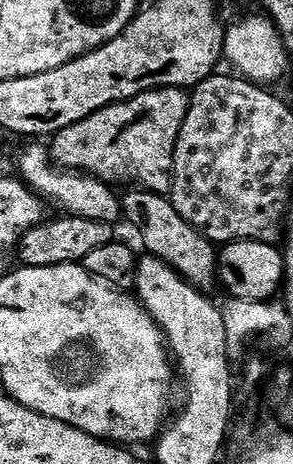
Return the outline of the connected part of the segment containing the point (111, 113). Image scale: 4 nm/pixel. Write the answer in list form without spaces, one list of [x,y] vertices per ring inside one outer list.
[[[157,88],[151,92],[142,92],[130,100],[119,104],[109,104],[93,112],[88,118],[55,132],[48,144],[50,159],[60,168],[71,172],[80,172],[105,180],[111,186],[137,186],[147,192],[166,194],[174,181],[174,151],[180,138],[180,126],[190,109],[191,93],[184,88]]]

